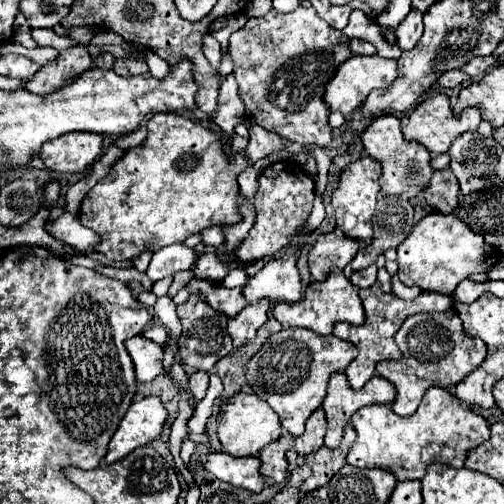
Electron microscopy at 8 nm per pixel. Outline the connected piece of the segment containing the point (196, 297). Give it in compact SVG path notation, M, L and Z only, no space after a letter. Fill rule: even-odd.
M191 293L189 301L183 305L177 305L177 315L183 325L183 333L179 337L179 357L181 363L193 367L193 369L205 369L211 371L219 359L229 355L233 351L233 339L229 337L227 323L229 317L221 311L215 311L207 301L201 299L199 293Z

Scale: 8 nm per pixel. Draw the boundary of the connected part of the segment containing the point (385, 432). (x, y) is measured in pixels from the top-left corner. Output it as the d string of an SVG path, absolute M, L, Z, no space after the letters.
M431 387L425 391L419 409L409 417L399 417L389 405L365 405L353 413L351 423L357 439L347 455L353 467L379 467L397 477L397 481L423 479L431 463L463 467L467 451L489 439L489 423L469 405L457 401L447 389Z

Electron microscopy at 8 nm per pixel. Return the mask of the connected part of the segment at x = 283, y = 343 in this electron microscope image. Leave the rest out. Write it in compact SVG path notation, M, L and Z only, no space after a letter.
M283 329L271 335L263 347L245 365L245 377L251 389L267 401L279 415L283 429L291 435L305 431L309 415L321 407L327 395L327 381L331 373L345 371L357 357L357 347L333 335L317 335L311 329Z

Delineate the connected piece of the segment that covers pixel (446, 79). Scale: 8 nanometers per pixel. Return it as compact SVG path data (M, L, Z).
M449 71L449 73L443 73L443 77L441 77L441 81L437 81L437 85L439 85L439 87L455 87L455 85L459 85L459 83L463 83L463 81L467 81L467 79L469 79L467 73Z

